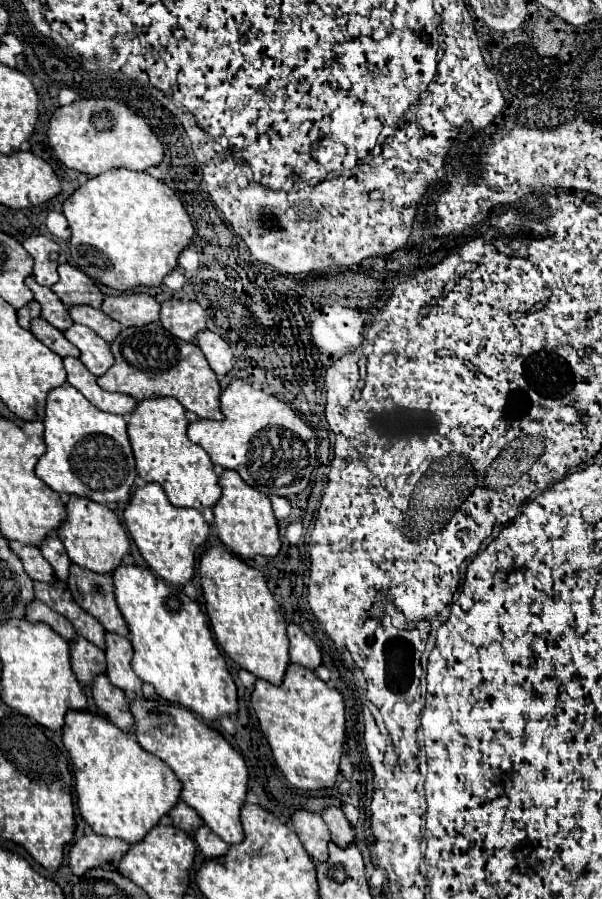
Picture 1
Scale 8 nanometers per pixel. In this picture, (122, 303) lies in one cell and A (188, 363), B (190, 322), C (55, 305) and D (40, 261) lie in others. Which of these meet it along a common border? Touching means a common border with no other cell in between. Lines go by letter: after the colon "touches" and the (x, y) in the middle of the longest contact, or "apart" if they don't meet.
A: touches (140, 326)
B: touches (160, 312)
C: apart
D: apart

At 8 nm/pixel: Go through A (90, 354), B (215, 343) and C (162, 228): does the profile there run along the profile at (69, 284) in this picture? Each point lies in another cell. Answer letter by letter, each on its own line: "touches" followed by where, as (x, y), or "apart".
A: apart
B: apart
C: touches (83, 272)

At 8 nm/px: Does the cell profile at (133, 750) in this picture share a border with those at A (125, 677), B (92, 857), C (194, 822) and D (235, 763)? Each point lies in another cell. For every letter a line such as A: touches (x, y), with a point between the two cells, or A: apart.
A: apart
B: touches (110, 836)
C: touches (173, 807)
D: touches (163, 762)

